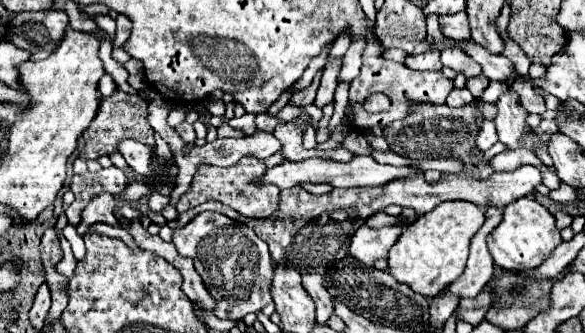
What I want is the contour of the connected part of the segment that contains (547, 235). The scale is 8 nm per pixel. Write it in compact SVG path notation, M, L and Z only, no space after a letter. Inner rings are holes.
M522 197L504 207L500 225L488 237L488 251L494 265L506 271L528 271L546 259L562 243L560 231L554 225L554 217L532 197Z

